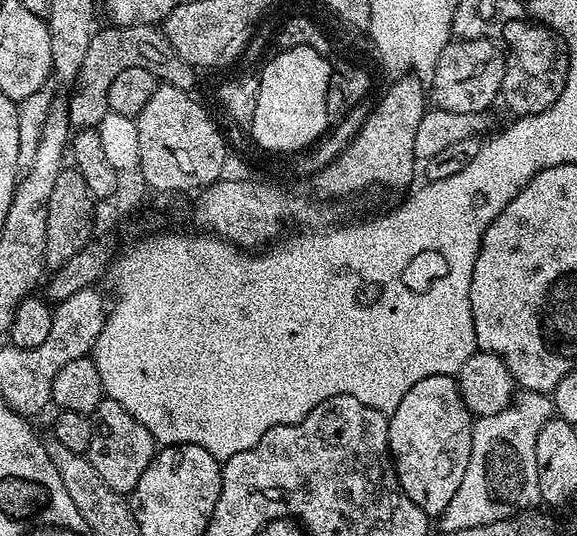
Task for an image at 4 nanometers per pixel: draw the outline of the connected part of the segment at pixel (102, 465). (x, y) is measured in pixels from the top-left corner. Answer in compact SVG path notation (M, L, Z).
M103 397L100 405L95 409L92 422L94 432L92 433L92 445L88 452L91 465L100 473L100 478L108 485L108 489L116 489L120 494L129 496L136 489L136 481L144 474L144 469L152 461L156 453L156 444L152 433L124 409L116 401Z

